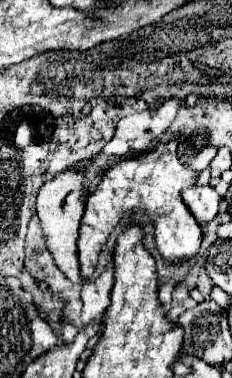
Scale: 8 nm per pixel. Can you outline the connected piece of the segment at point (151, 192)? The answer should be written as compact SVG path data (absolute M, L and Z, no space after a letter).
M178 138L168 142L168 144L158 144L156 150L142 154L138 158L128 158L116 164L114 168L108 168L96 190L88 196L86 200L86 210L80 220L80 232L78 232L78 242L82 246L82 278L88 280L92 278L98 256L102 252L102 246L108 242L108 236L114 232L114 228L130 218L136 210L144 210L150 220L154 220L154 240L156 248L162 256L164 262L168 264L182 264L186 260L192 260L202 242L202 230L194 216L186 212L186 206L180 198L180 192L186 186L192 186L198 178L196 172L186 168L176 150L178 150Z

